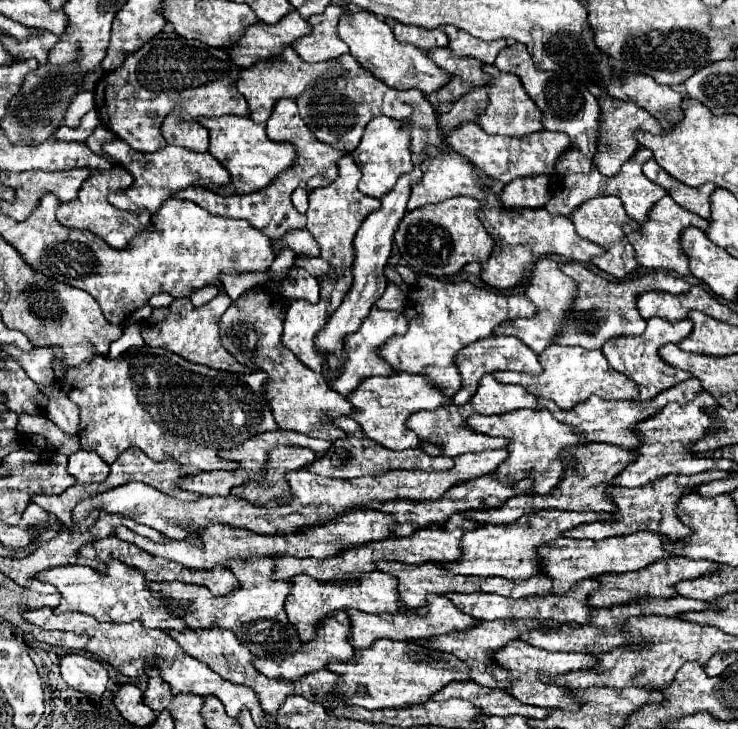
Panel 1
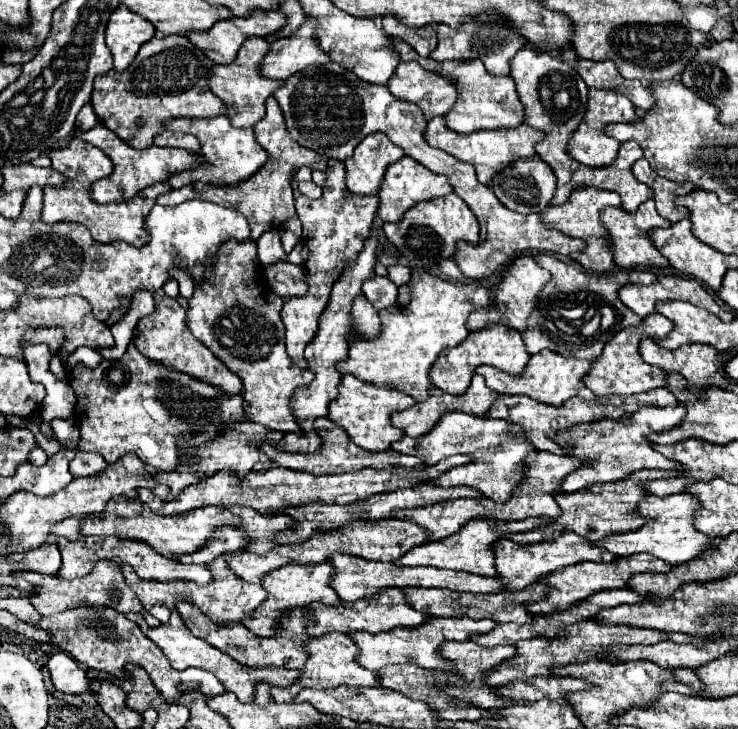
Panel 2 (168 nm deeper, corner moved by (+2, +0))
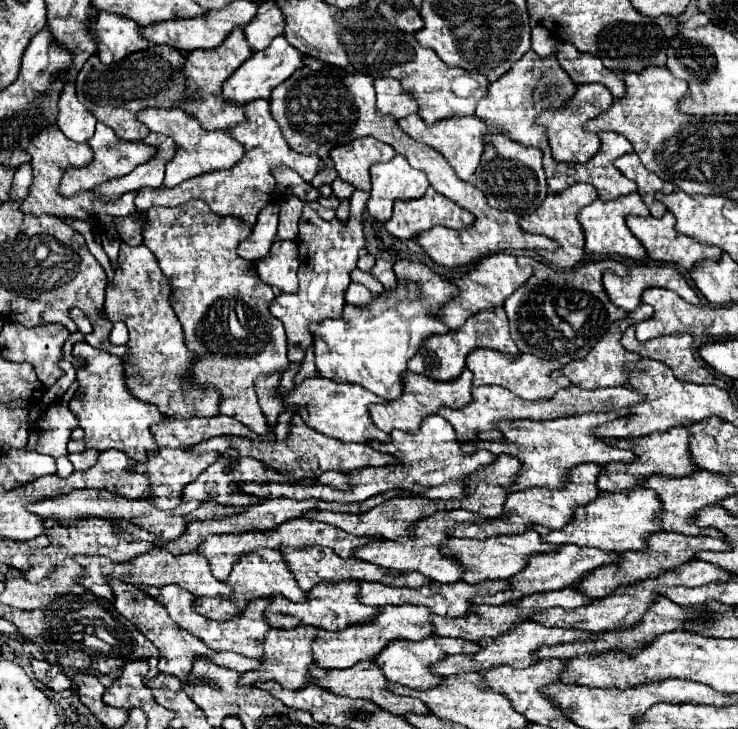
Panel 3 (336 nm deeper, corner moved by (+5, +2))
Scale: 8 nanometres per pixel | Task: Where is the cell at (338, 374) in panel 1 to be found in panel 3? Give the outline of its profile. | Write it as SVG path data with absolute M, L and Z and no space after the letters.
M351 283L347 293L345 293L345 301L349 305L355 305L355 307L367 307L373 301L373 295L371 295L371 291L367 287Z

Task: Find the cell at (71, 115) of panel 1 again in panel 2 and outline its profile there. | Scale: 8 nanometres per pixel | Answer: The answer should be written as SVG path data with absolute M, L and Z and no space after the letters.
M96 125L92 131L78 133L78 137L82 141L86 141L86 143L98 147L98 149L102 149L110 157L110 161L114 165L114 171L108 177L104 177L98 183L94 183L94 187L90 191L92 199L98 201L98 203L114 203L114 201L132 199L144 187L160 183L160 181L168 181L168 177L172 173L180 173L184 169L192 169L198 163L202 163L200 155L192 155L186 149L170 149L170 147L156 147L156 145L152 145L148 149L140 149L138 151L138 149L126 145L122 139L118 139L118 135L114 135L104 125Z

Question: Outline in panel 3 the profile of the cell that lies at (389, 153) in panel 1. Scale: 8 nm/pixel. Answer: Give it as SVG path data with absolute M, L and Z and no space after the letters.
M373 137L355 139L331 151L331 159L335 161L335 169L339 177L361 191L371 191L369 167L381 161L389 161L393 157L395 157L395 149Z

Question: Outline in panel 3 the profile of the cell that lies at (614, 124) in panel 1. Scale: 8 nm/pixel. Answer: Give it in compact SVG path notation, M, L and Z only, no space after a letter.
M589 83L589 85L577 85L577 93L575 97L567 103L565 109L561 111L545 111L537 117L537 123L547 127L547 135L549 135L549 145L553 149L553 159L555 161L573 161L573 163L587 163L601 147L601 141L597 137L597 133L589 133L585 131L585 123L605 111L609 111L609 107L613 105L613 95L607 87L599 85L599 83Z

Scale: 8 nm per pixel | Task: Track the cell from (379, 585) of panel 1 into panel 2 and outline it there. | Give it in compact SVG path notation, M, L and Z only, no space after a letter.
M288 563L282 565L270 573L266 573L262 577L262 587L268 593L267 599L262 603L262 607L254 609L254 615L250 615L250 619L246 619L246 625L252 633L260 635L260 637L272 637L274 635L274 625L276 625L276 617L282 615L288 607L306 607L312 601L324 603L324 605L336 605L340 603L338 595L334 593L334 589L328 585L332 577L332 565L330 563L318 563L318 565L298 565L298 563Z

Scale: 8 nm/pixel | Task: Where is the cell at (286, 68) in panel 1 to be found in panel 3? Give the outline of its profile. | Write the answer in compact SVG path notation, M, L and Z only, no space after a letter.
M235 29L235 33L231 33L231 37L227 37L227 41L223 45L219 45L219 49L211 49L211 51L191 51L187 55L187 65L183 67L183 73L187 77L187 93L191 93L191 101L183 103L183 111L187 113L195 113L195 117L199 117L199 121L203 121L205 129L233 129L235 125L241 125L243 121L247 121L245 115L245 105L241 103L233 103L229 99L223 97L223 83L241 67L241 63L245 63L245 59L251 55L251 47L245 39L243 29Z

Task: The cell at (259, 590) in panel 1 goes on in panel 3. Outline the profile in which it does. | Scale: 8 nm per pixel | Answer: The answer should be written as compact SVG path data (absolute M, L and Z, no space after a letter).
M155 549L155 553L147 553L143 557L137 557L135 561L131 561L131 565L127 563L111 563L107 561L103 565L103 575L109 575L109 577L115 577L115 579L121 579L125 583L131 583L131 585L145 585L145 587L165 587L165 585L179 585L183 589L187 589L189 593L193 593L195 597L231 597L233 589L229 583L223 583L223 581L217 581L211 573L211 565L209 561L197 553L197 551L191 551L187 555L181 555L181 557L171 557L169 553L165 553L165 549Z

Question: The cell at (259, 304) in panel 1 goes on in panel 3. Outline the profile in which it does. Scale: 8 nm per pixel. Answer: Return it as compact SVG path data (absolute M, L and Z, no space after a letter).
M191 199L179 207L149 209L147 219L149 225L147 233L143 233L143 243L153 251L161 271L169 277L171 287L177 291L171 305L183 325L187 347L199 355L197 363L193 365L193 381L197 385L213 385L221 391L223 403L219 413L241 421L259 435L265 435L269 431L269 423L259 407L255 381L261 375L265 377L275 371L285 371L289 367L289 359L283 325L269 311L275 293L259 279L255 263L245 261L237 255L239 243L251 235L251 229L247 229L247 225L243 225L235 217L211 213L205 201L199 199Z

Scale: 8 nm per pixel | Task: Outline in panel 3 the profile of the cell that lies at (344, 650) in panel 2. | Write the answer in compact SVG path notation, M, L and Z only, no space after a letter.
M297 625L291 631L271 629L271 633L267 633L267 657L261 659L261 663L263 663L261 669L241 675L243 685L253 685L257 681L277 681L279 685L283 685L285 689L291 689L291 691L311 685L315 681L315 677L309 673L309 669L317 667L317 663L313 659L313 643L315 643L317 635L319 635L319 629L309 627L309 625Z

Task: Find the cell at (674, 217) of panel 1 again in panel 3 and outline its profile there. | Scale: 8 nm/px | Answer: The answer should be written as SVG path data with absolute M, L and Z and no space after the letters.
M631 193L631 195L625 195L625 197L615 199L615 201L597 199L591 205L583 207L579 211L579 223L583 225L583 231L585 231L587 253L595 253L595 255L601 255L601 257L619 255L619 257L627 257L627 259L645 259L647 251L645 251L643 243L625 225L627 215L641 215L641 217L649 215L649 209L643 203L643 199L639 197L639 193Z

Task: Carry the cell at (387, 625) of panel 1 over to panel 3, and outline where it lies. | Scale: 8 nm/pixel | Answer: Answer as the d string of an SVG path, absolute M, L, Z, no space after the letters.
M343 581L343 585L317 585L317 589L309 591L309 599L303 603L293 603L285 597L273 597L271 625L281 629L295 629L295 625L313 625L325 631L341 631L351 625L373 621L379 611L381 607L369 607L359 601L359 581Z

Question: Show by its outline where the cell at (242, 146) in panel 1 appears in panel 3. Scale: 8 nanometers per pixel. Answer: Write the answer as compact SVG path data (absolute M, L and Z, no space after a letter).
M145 109L139 113L139 121L145 123L151 131L173 137L177 143L177 155L173 161L167 163L165 187L175 187L185 179L191 179L191 177L197 177L197 175L203 175L209 171L231 169L245 157L243 145L239 141L235 141L229 133L203 129L201 123L183 109Z

